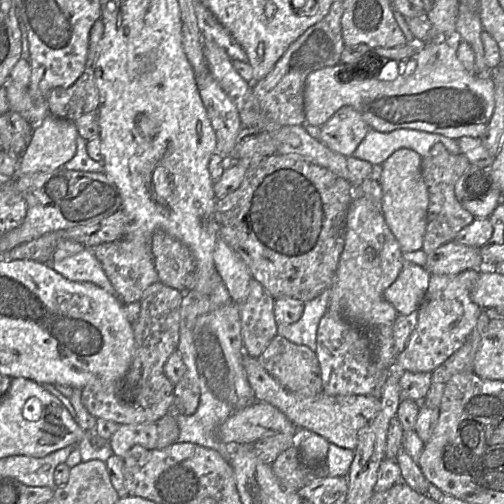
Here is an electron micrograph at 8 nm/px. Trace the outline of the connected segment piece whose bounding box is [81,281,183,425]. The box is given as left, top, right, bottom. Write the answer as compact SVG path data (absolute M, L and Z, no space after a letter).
M157 281L140 299L140 312L132 324L135 350L127 373L119 381L95 381L83 388L81 401L97 419L119 425L157 423L170 413L174 403L174 385L164 374L164 365L179 344L180 307L183 292Z

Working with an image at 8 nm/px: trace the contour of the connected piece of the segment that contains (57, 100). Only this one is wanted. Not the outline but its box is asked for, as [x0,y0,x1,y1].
[47,19,104,122]

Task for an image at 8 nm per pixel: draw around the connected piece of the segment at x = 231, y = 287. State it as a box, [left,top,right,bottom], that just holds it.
[213,238,252,302]

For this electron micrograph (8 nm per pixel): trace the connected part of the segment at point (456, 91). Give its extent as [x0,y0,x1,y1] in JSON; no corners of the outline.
[304,40,495,140]

